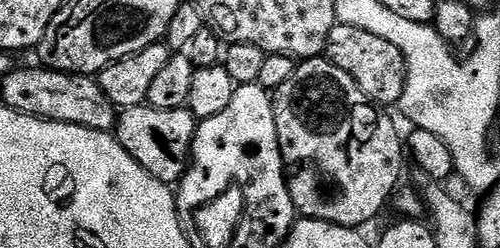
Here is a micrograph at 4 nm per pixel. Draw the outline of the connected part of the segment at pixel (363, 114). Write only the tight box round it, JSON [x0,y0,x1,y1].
[272,57,404,228]

